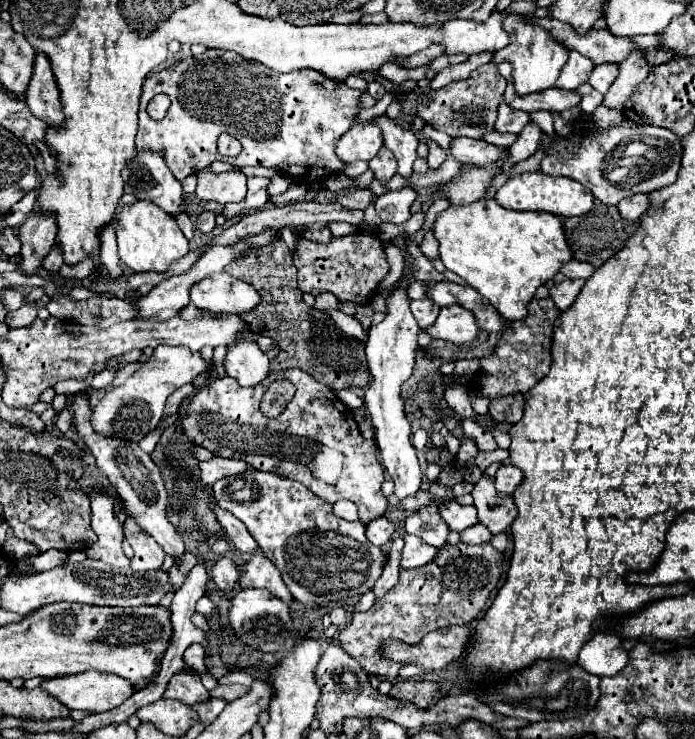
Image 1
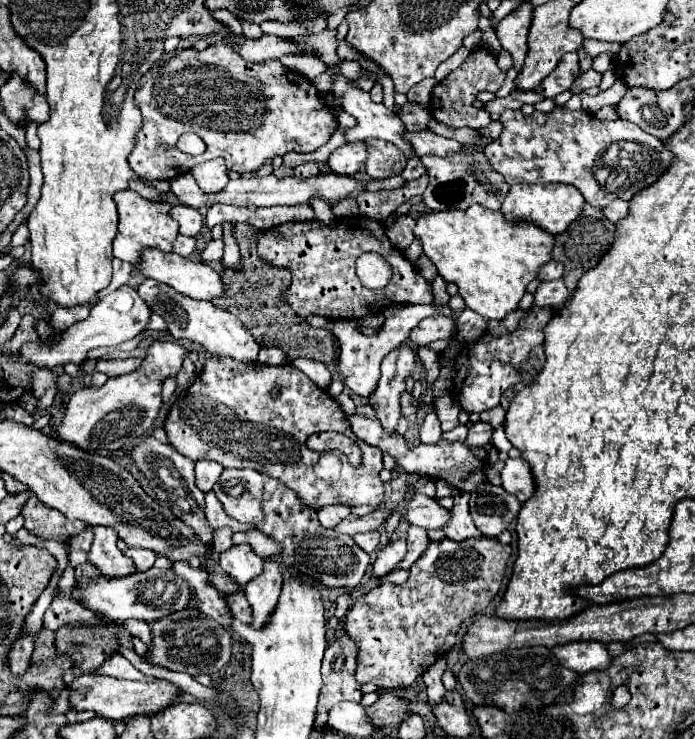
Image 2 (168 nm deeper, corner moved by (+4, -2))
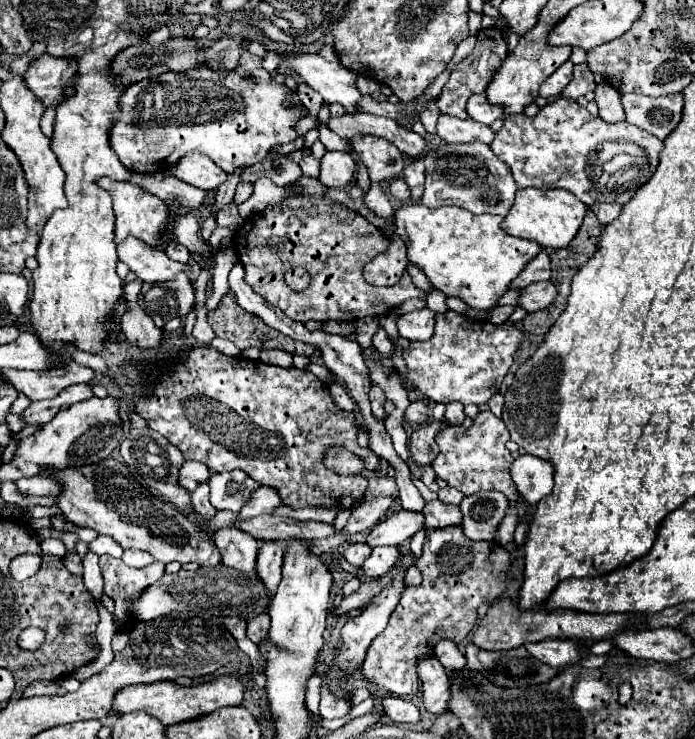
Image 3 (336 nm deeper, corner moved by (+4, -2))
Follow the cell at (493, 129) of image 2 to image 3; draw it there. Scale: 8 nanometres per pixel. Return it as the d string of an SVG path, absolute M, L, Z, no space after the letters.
M441 114L439 122L437 122L437 134L441 140L453 144L453 142L485 142L491 144L493 142L493 130L489 126L483 126L475 120L459 120L455 116L447 116Z

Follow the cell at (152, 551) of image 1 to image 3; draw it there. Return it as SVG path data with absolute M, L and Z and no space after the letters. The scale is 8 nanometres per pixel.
M125 550L121 560L127 564L127 566L133 566L133 568L143 568L143 566L149 566L153 562L151 554L147 552L141 552L141 550Z

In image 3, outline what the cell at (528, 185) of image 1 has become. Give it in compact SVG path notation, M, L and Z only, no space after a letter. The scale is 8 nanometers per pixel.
M525 188L525 190L517 190L515 204L511 212L505 216L501 228L511 236L537 242L543 250L561 250L567 248L569 242L575 238L585 212L587 206L583 206L583 202L579 202L575 196L567 194L565 190Z

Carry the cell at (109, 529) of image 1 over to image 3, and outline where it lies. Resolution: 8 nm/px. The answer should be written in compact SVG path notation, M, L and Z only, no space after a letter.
M101 556L99 564L105 578L105 594L115 602L115 632L127 632L137 622L131 610L131 598L139 598L145 588L159 582L165 574L165 564L153 562L147 568L129 568L123 560L111 556Z

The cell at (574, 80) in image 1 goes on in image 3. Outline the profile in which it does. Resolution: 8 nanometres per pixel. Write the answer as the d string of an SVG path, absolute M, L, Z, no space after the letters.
M567 60L565 64L561 64L541 86L539 94L543 98L551 98L551 96L557 96L561 94L561 90L567 86L567 82L571 80L571 70L573 70L573 62Z

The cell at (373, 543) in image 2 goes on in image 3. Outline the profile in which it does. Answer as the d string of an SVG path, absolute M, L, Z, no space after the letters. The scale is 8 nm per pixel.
M353 542L353 544L349 544L349 546L345 548L345 552L343 552L345 560L347 560L351 566L355 566L355 568L361 568L363 562L369 558L369 554L371 554L371 548L369 548L365 542Z

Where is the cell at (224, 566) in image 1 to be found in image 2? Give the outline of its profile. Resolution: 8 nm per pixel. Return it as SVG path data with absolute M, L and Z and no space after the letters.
M233 592L233 594L227 594L223 598L225 598L225 604L235 618L239 618L241 622L251 624L251 606L249 606L243 592Z

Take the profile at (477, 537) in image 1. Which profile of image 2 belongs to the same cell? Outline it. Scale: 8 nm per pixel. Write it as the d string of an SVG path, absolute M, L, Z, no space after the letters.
M455 492L453 496L455 500L455 506L451 510L451 522L443 528L445 536L449 540L455 540L455 542L461 542L465 538L481 538L483 534L477 530L477 526L473 524L471 516L469 516L469 494L467 492Z

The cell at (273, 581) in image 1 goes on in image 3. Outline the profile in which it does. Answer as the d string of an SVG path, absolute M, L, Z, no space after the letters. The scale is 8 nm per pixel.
M223 528L213 534L213 542L223 556L223 566L251 572L255 568L259 544L249 534L235 528Z

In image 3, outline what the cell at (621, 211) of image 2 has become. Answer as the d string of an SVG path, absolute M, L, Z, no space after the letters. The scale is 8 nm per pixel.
M595 204L595 206L591 206L591 210L595 212L595 216L597 216L597 220L601 224L609 224L611 220L615 220L619 216L621 206L615 206L615 204Z

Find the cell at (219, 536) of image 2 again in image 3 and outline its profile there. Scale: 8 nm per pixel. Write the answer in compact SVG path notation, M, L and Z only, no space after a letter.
M259 486L251 494L251 500L239 512L239 518L253 518L253 516L261 516L261 514L271 514L279 506L285 506L279 492L271 486Z

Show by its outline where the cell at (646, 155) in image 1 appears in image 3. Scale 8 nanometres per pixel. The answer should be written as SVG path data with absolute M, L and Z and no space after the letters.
M559 98L557 102L543 106L535 118L529 118L525 114L507 118L503 122L503 128L491 142L491 150L511 168L511 174L519 188L561 188L575 194L587 206L595 202L613 202L621 206L627 204L637 188L641 188L655 174L661 148L663 142L647 130L631 126L629 122L609 124L599 116L591 116L587 108L579 106L573 98Z

